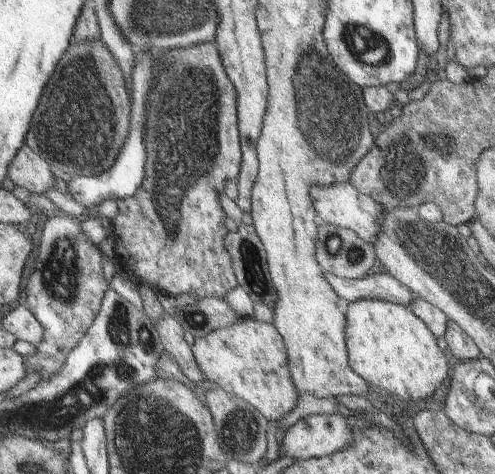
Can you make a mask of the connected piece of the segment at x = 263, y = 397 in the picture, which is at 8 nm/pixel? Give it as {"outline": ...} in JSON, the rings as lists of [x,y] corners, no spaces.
{"outline":[[[242,317],[229,326],[194,338],[190,350],[205,381],[243,399],[268,422],[275,422],[295,408],[298,392],[292,385],[284,342],[273,325]]]}

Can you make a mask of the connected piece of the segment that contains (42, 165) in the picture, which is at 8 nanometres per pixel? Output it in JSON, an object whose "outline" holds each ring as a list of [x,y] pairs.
{"outline":[[[23,144],[7,165],[6,176],[14,186],[21,186],[28,192],[49,196],[53,191],[53,174],[50,166]]]}

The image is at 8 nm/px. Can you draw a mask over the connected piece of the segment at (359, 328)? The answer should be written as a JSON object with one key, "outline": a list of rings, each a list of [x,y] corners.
{"outline":[[[373,299],[346,303],[348,365],[366,383],[393,394],[399,400],[419,400],[431,396],[447,378],[447,362],[437,348],[432,331],[407,306]]]}

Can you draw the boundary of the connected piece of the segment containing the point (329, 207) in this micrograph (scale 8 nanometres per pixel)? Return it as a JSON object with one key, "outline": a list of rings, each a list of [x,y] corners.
{"outline":[[[349,182],[313,185],[311,186],[311,201],[319,222],[353,231],[362,241],[367,241],[371,244],[379,230],[378,222],[380,221],[380,216],[385,211],[380,206],[380,203],[369,195],[358,191]]]}

